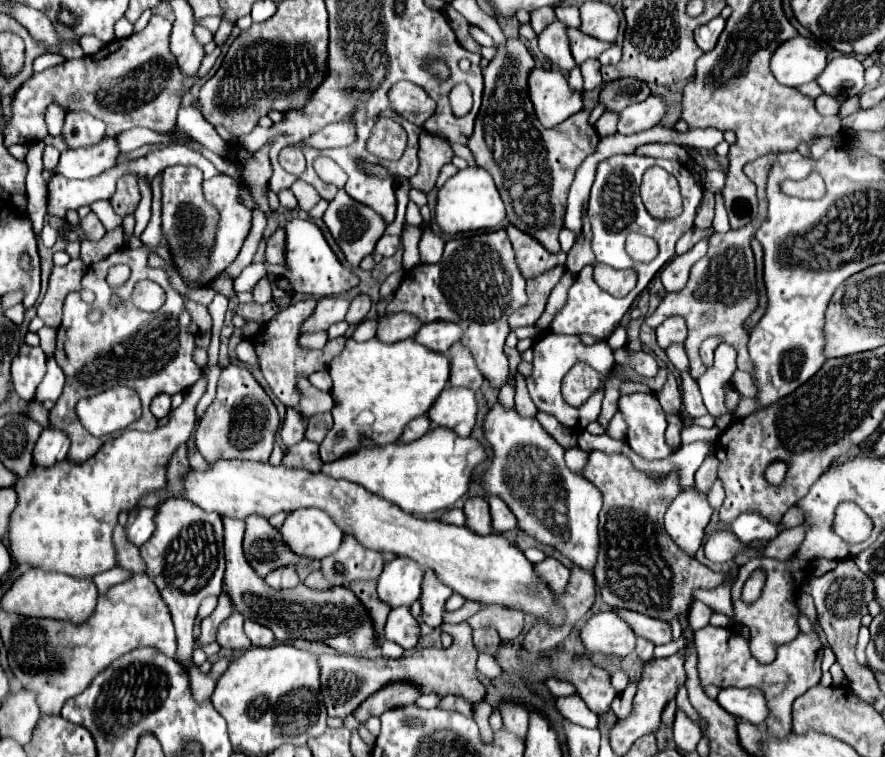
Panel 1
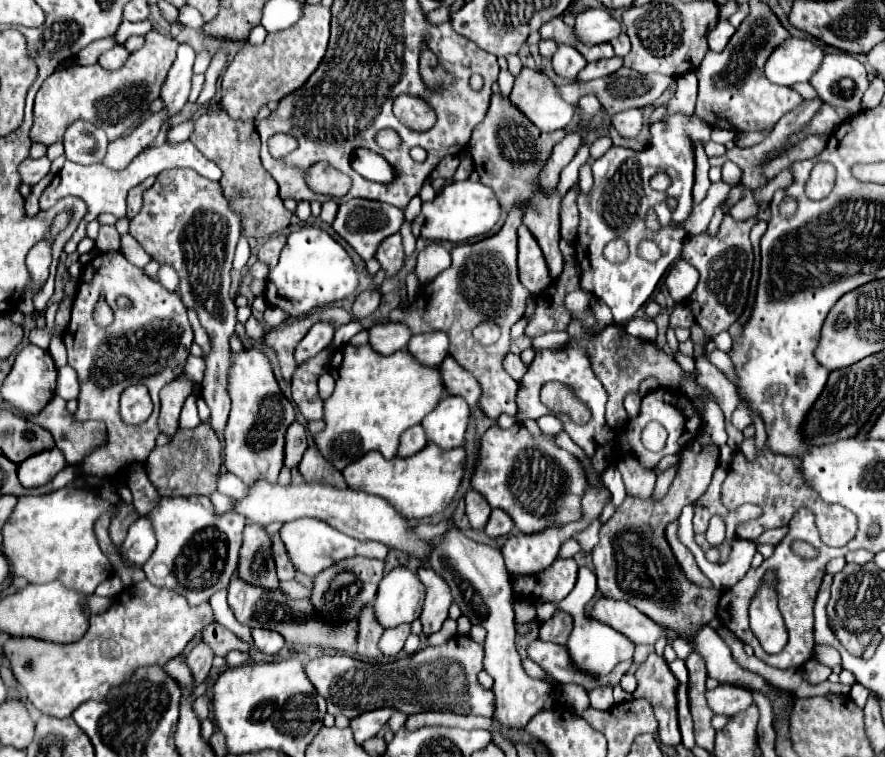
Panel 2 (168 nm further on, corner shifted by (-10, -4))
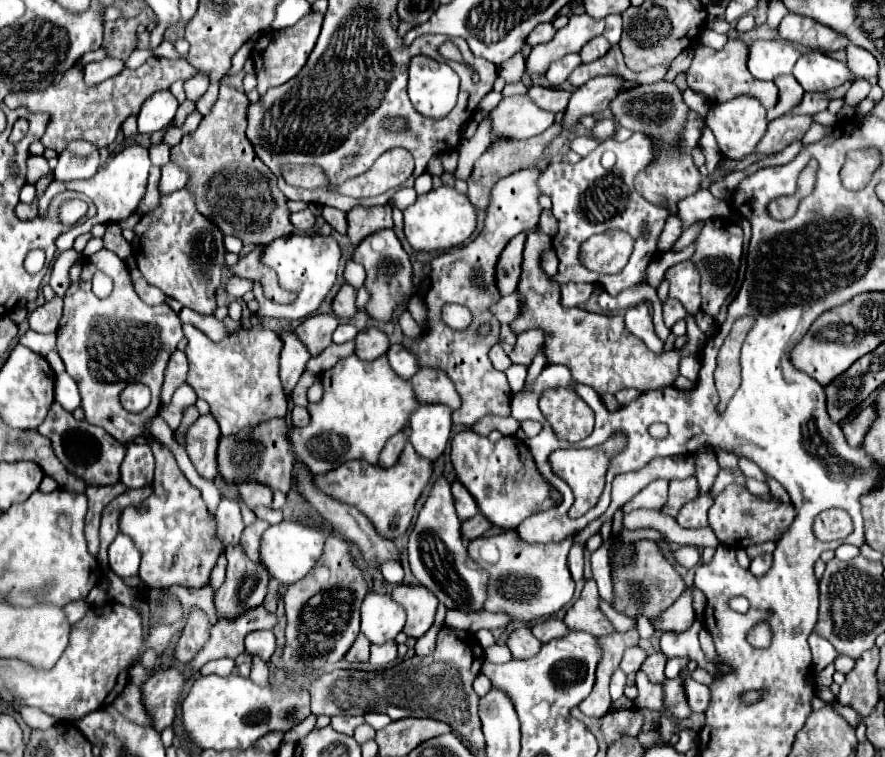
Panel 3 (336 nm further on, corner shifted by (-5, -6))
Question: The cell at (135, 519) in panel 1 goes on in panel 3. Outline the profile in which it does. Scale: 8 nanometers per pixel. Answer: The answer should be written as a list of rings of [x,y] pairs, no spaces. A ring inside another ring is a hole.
[[[118,534],[114,542],[110,544],[108,550],[108,560],[110,560],[110,570],[120,576],[120,578],[130,578],[138,574],[138,564],[140,564],[140,550],[134,546],[134,542]]]

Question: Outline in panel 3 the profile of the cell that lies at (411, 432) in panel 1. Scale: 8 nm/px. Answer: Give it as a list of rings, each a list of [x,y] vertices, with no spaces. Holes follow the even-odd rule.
[[[402,432],[394,434],[394,436],[386,442],[386,446],[382,448],[378,466],[382,466],[382,468],[390,468],[390,466],[394,466],[396,460],[398,460],[398,456],[400,456],[400,452],[402,452],[402,448],[404,448],[404,442],[406,442],[406,436],[404,436]]]

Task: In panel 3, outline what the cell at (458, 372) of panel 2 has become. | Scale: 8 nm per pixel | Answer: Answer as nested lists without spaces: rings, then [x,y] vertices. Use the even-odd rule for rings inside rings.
[[[422,368],[408,382],[414,386],[420,404],[442,404],[442,406],[450,406],[450,410],[458,410],[460,396],[454,390],[452,380],[444,372]]]

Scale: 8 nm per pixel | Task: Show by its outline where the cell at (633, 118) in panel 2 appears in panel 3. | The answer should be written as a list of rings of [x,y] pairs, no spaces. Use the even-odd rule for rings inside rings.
[[[604,118],[604,120],[598,120],[598,122],[594,124],[594,128],[592,128],[592,136],[594,136],[596,140],[602,142],[602,140],[606,140],[606,138],[612,138],[614,130],[616,130],[614,120],[612,120],[612,118]]]

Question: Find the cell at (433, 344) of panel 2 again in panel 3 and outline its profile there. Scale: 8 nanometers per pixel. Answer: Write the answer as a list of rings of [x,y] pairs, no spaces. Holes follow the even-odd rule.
[[[390,346],[386,352],[390,368],[400,376],[400,378],[412,378],[418,372],[418,360],[414,354],[410,354],[404,346]]]

